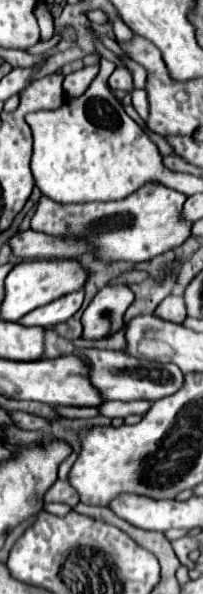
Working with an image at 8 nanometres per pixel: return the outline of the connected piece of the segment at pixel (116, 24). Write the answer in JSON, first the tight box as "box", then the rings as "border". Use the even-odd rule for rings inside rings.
{"box":[112,18,134,42],"border":[[[112,18],[112,28],[114,28],[114,36],[120,40],[120,42],[126,42],[130,40],[134,34],[130,32],[130,28],[120,20],[120,18]]]}

